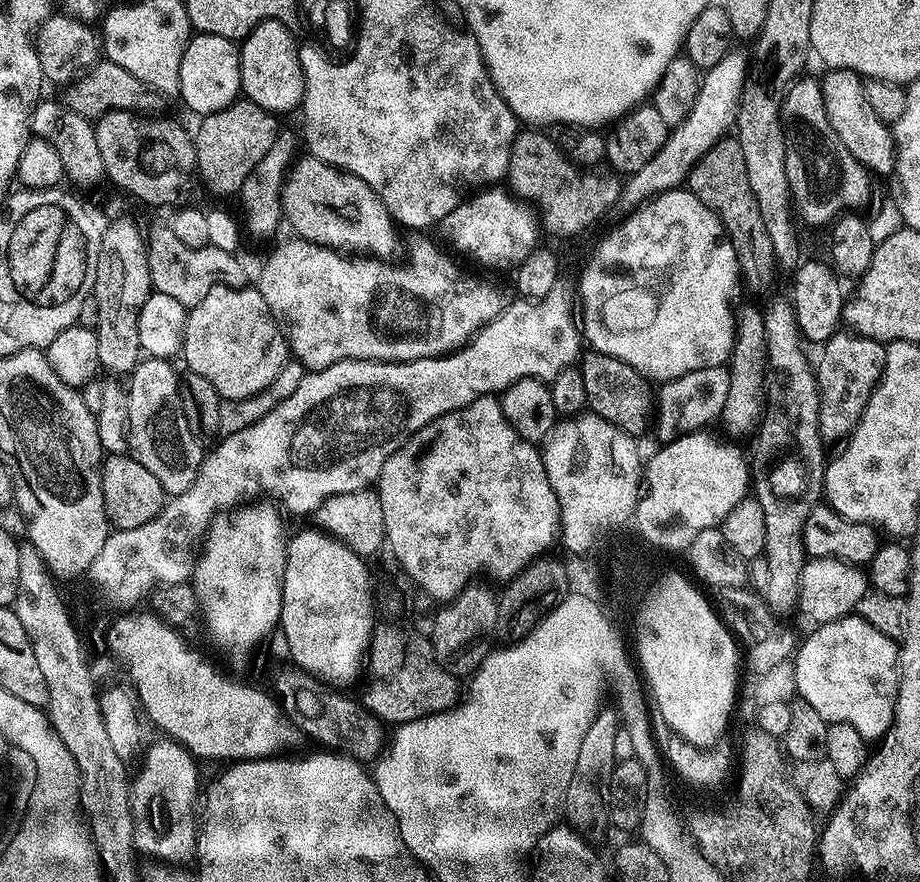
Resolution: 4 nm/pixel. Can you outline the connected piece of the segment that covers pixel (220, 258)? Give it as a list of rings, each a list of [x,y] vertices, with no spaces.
[[[167,223],[156,224],[146,232],[150,278],[153,289],[184,304],[185,309],[193,308],[214,286],[229,284],[231,288],[242,288],[249,283],[248,272],[239,255],[218,250],[214,247],[191,248],[184,245]]]

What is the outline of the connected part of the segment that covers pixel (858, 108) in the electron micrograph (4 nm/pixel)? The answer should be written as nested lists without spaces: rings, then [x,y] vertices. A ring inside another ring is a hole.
[[[834,68],[825,71],[825,73],[825,76],[822,76],[821,84],[826,102],[826,112],[838,138],[842,138],[846,150],[850,150],[850,154],[854,154],[854,158],[858,158],[860,165],[867,168],[869,173],[875,174],[877,177],[879,177],[878,175],[888,176],[891,172],[893,175],[898,168],[896,137],[893,129],[880,120],[878,114],[874,114],[874,106],[870,106],[870,98],[866,98],[865,77],[859,76],[854,70],[846,70],[845,68]]]

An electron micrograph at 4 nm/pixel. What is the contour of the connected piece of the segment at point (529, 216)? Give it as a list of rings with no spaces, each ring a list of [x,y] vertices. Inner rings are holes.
[[[500,186],[481,190],[459,204],[438,225],[440,236],[456,252],[469,256],[484,268],[515,270],[541,243],[542,224],[529,201]]]

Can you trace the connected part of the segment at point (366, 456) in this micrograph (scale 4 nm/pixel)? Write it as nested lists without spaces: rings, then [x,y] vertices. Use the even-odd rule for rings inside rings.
[[[553,294],[547,296],[545,300],[538,300],[535,302],[531,302],[523,298],[516,298],[516,301],[514,301],[513,304],[512,301],[505,303],[504,307],[501,308],[500,312],[492,321],[490,321],[490,323],[486,325],[486,327],[479,328],[476,331],[476,335],[473,336],[472,339],[469,340],[463,348],[455,349],[455,351],[453,351],[451,354],[431,356],[430,358],[418,358],[417,360],[343,360],[342,362],[338,362],[337,364],[335,364],[334,366],[330,366],[329,368],[318,368],[309,371],[302,378],[302,382],[298,386],[298,390],[294,390],[294,394],[290,394],[290,398],[286,398],[286,402],[282,402],[281,404],[279,404],[279,406],[272,410],[270,414],[264,416],[263,419],[256,422],[254,426],[247,427],[246,430],[242,430],[241,432],[235,432],[234,434],[230,434],[229,436],[224,436],[223,439],[221,439],[215,446],[220,449],[220,456],[236,456],[236,452],[256,452],[256,476],[260,476],[260,480],[264,480],[264,488],[267,488],[269,492],[276,492],[277,495],[280,495],[280,501],[282,502],[285,513],[292,515],[293,512],[293,514],[296,516],[304,516],[307,514],[307,512],[308,515],[315,513],[316,508],[322,506],[322,504],[332,496],[350,494],[351,492],[357,492],[358,490],[362,490],[363,488],[375,485],[376,481],[380,478],[380,471],[382,470],[382,466],[384,465],[384,463],[386,463],[386,461],[388,461],[389,458],[391,458],[393,454],[399,450],[399,448],[403,448],[404,445],[408,443],[411,437],[415,436],[416,433],[422,431],[422,429],[424,429],[427,424],[433,424],[434,421],[447,415],[448,412],[459,412],[461,408],[467,407],[468,404],[473,404],[473,402],[476,401],[480,396],[503,394],[509,387],[511,387],[512,384],[518,383],[518,381],[520,380],[542,380],[545,382],[551,382],[552,379],[555,378],[555,376],[557,376],[558,374],[562,374],[562,370],[573,367],[573,365],[577,363],[578,357],[582,352],[582,332],[578,327],[577,319],[575,322],[575,320],[572,318],[572,308],[570,305],[568,305],[567,298],[560,295],[561,294]]]

